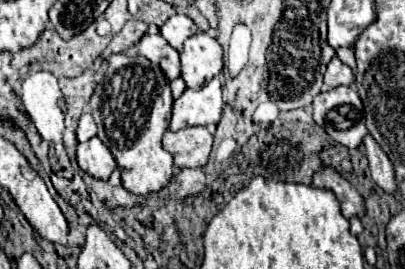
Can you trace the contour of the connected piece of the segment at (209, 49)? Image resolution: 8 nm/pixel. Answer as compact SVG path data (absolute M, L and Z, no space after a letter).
M196 32L180 52L182 78L188 88L202 88L222 72L222 46L206 32Z

